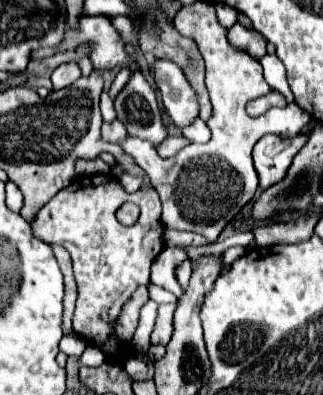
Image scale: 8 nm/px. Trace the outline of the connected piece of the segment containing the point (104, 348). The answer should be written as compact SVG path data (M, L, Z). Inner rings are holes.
M88 175L76 177L68 189L56 193L56 197L40 209L36 225L32 225L38 239L58 243L70 253L78 283L78 301L72 327L88 343L96 345L112 365L122 365L128 355L126 345L116 335L120 311L140 285L148 285L150 265L164 249L164 225L160 221L160 213L162 205L154 187L146 187L138 193L126 193L120 181L112 175ZM126 201L140 207L140 217L132 227L120 225L114 215Z

